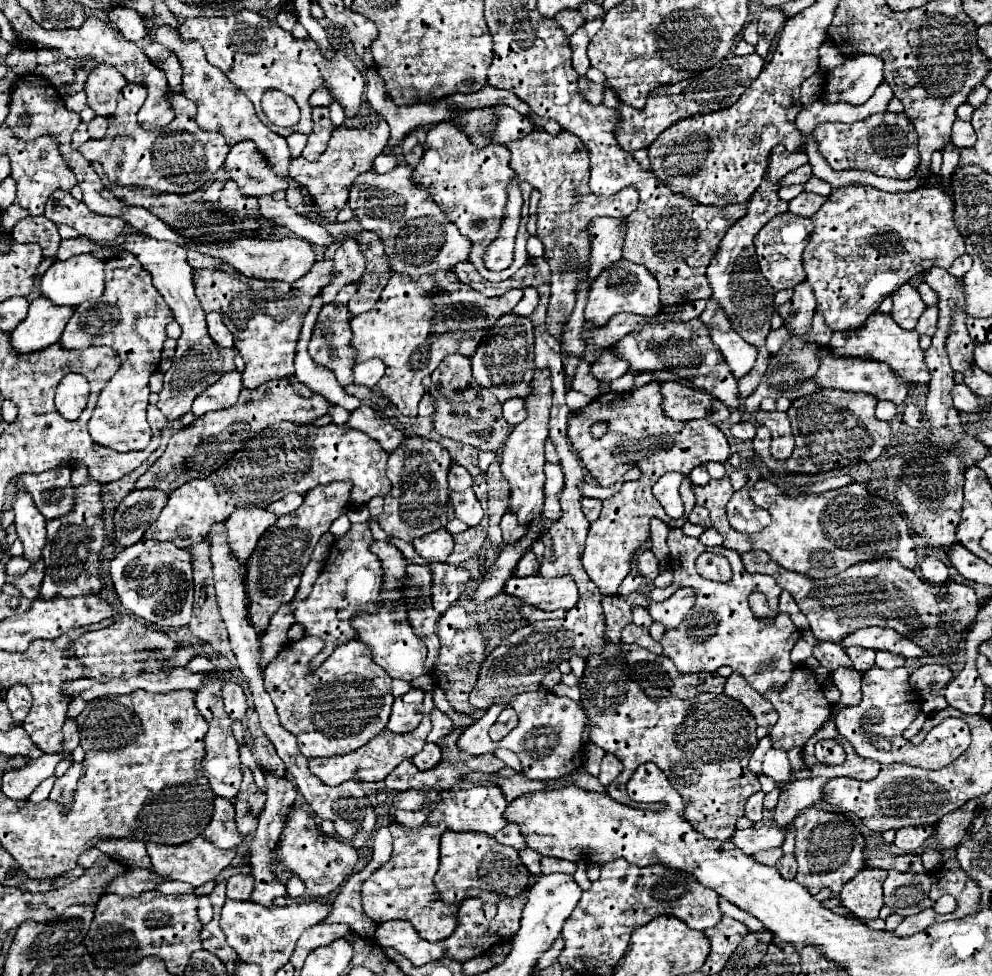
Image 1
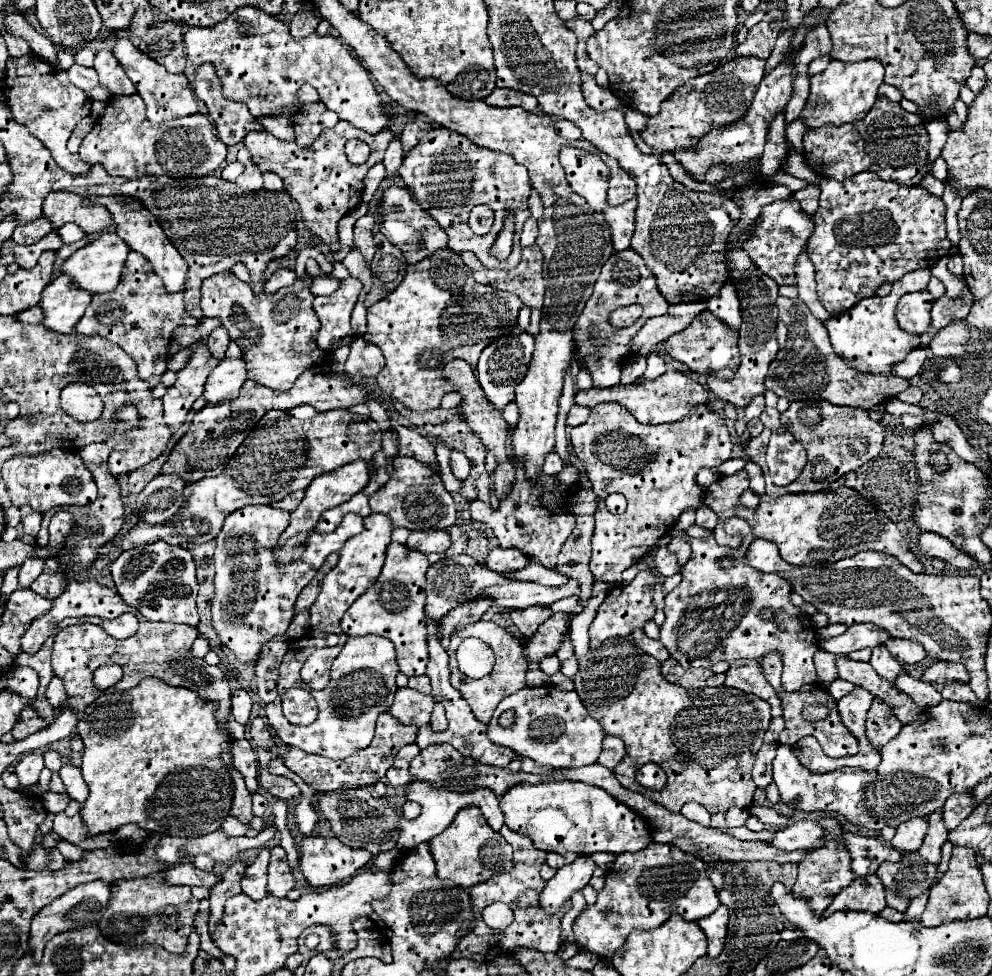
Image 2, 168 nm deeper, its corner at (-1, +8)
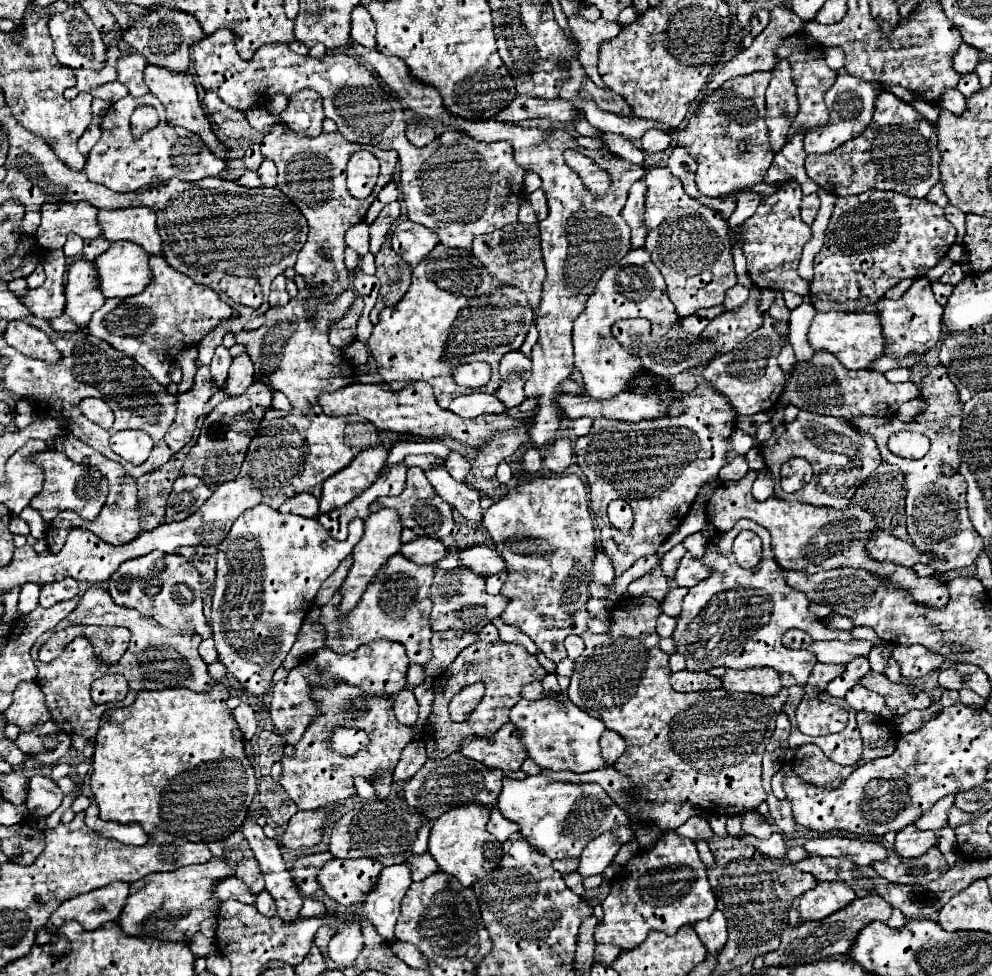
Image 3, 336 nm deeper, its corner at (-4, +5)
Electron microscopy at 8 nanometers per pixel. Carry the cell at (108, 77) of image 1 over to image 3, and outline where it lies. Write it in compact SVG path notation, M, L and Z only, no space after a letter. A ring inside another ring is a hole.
M138 53L134 55L122 55L116 61L116 71L118 71L118 81L124 83L130 89L132 97L142 97L148 93L148 87L144 85L142 71L146 67L146 59Z

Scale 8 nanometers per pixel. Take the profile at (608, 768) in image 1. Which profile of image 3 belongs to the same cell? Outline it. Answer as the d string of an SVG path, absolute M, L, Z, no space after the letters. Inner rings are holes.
M604 731L602 733L602 739L600 739L600 747L602 747L602 757L606 759L606 763L614 765L620 755L626 751L626 743L624 739L616 733L616 731Z

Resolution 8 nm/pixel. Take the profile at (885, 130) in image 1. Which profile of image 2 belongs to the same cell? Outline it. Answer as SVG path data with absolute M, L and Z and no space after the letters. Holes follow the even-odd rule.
M879 98L869 116L855 124L807 130L803 136L803 156L817 176L845 180L859 172L871 170L881 180L903 186L917 186L927 174L929 136L921 116L903 110L897 102Z

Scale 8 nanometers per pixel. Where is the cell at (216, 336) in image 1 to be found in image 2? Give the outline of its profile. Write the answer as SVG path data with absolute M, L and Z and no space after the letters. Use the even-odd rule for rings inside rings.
M217 328L217 330L213 330L213 334L207 338L207 348L209 348L209 352L211 352L217 360L223 360L229 342L231 342L231 338L229 338L227 330L225 330L225 328Z

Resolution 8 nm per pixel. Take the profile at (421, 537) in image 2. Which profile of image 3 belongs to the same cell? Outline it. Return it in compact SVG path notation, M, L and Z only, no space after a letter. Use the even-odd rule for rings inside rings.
M418 537L416 541L410 541L406 545L402 545L400 553L418 563L418 565L434 565L438 563L442 557L446 557L446 547L440 539L432 539L432 537Z

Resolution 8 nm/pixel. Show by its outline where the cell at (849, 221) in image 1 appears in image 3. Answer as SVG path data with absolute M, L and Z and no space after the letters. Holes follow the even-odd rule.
M878 189L838 197L826 229L824 247L814 257L814 279L810 285L812 305L816 311L862 311L866 305L878 303L884 293L902 279L924 277L948 253L954 239L954 225L944 217L942 207L928 199L912 199L894 191Z

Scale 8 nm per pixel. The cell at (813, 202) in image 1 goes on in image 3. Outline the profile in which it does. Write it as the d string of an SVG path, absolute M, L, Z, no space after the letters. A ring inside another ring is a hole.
M816 193L812 195L804 195L802 197L802 221L812 225L812 221L818 215L818 207L820 207L820 197Z

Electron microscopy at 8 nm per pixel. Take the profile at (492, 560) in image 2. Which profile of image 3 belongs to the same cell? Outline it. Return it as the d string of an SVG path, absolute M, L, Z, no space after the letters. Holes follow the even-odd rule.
M474 545L462 551L460 561L464 567L470 567L478 575L486 575L486 577L506 571L506 561L498 555L496 549L490 549L486 545Z

